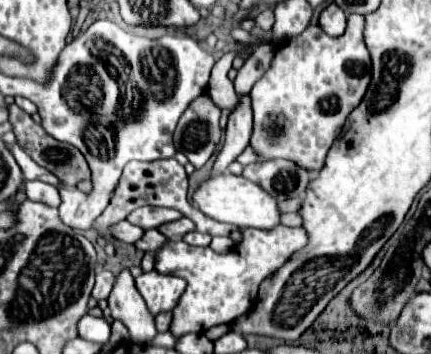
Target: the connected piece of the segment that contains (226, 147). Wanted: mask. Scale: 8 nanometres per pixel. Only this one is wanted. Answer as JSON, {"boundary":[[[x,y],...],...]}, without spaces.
{"boundary":[[[241,94],[237,106],[229,114],[229,122],[227,122],[227,130],[225,130],[225,144],[223,144],[223,150],[219,152],[217,160],[215,160],[213,174],[225,172],[227,166],[249,146],[251,128],[253,128],[251,96]]]}

